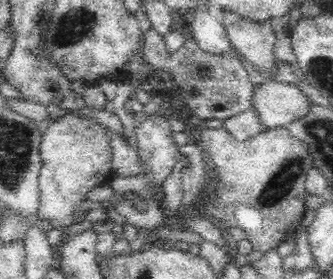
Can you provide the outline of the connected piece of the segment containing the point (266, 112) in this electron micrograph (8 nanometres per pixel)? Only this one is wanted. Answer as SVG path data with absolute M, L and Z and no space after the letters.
M264 80L253 91L253 108L267 129L287 127L290 122L310 114L312 102L295 84Z

